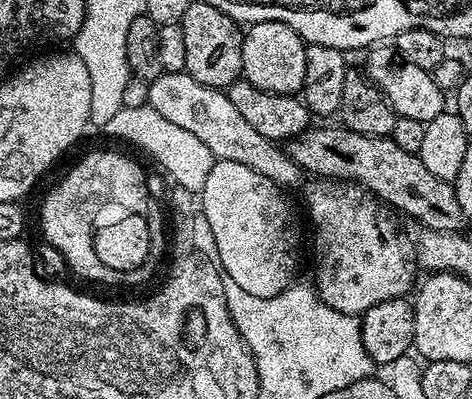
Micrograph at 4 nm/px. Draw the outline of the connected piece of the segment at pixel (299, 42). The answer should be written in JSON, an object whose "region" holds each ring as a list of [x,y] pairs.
{"region":[[[257,22],[243,32],[241,62],[242,79],[273,94],[293,96],[302,93],[305,82],[305,50],[307,44],[285,22]]]}

